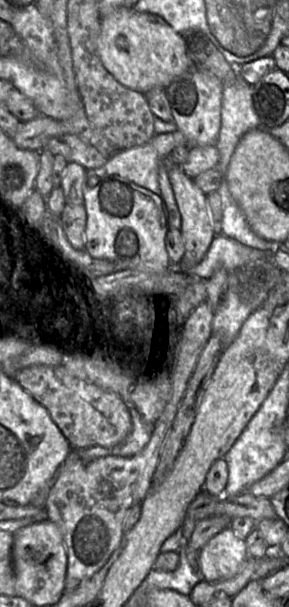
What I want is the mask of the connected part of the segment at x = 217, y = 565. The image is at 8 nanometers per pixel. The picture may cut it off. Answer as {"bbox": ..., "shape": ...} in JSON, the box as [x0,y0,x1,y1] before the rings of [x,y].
{"bbox":[199,526,248,582],"shape":[[[228,526],[199,551],[201,578],[208,582],[229,579],[240,571],[248,558],[246,541]]]}

